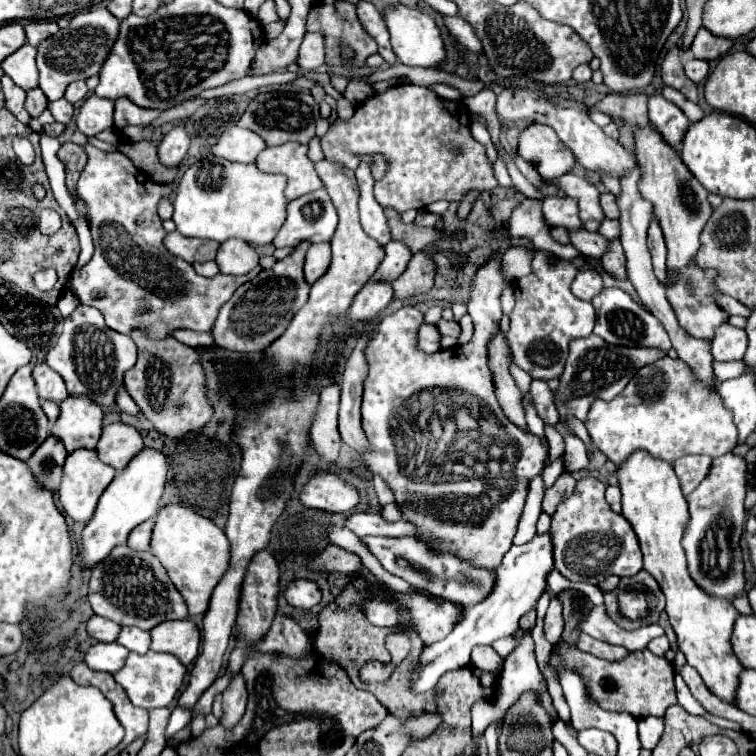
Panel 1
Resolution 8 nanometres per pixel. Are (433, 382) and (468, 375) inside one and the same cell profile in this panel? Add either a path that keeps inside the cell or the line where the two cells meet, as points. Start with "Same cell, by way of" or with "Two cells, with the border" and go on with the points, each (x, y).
Same cell, by way of (451, 381)

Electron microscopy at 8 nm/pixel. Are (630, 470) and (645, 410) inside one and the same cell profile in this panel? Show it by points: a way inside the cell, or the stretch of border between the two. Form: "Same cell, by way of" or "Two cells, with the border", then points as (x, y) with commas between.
Two cells, with the border (618, 467), (624, 464), (637, 451), (646, 451), (652, 458), (673, 463)

